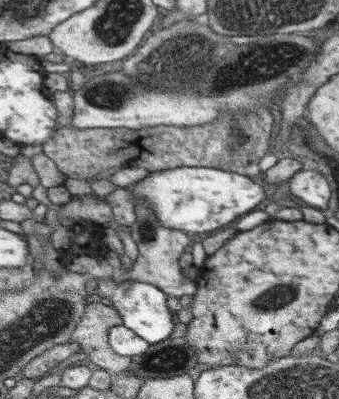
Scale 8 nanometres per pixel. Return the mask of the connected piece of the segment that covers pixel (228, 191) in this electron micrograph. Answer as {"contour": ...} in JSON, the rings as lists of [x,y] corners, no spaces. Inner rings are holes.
{"contour":[[[184,166],[184,168],[173,168],[150,173],[146,178],[130,186],[136,202],[145,202],[146,206],[156,212],[158,221],[166,228],[184,230],[186,233],[202,234],[212,232],[220,226],[233,224],[236,218],[244,217],[260,206],[266,198],[264,190],[268,190],[262,181],[256,180],[253,176],[236,174],[235,171],[226,171],[216,168]]]}

